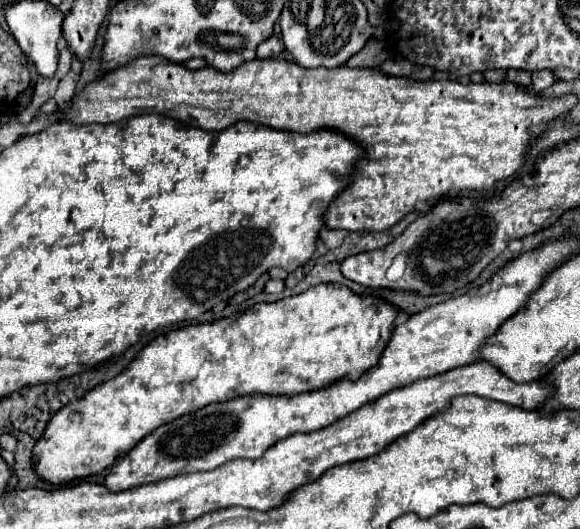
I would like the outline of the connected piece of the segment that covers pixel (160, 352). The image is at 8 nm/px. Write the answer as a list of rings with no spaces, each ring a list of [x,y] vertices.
[[[328,283],[328,285],[310,287],[308,291],[304,291],[300,295],[284,297],[284,299],[274,301],[274,303],[258,303],[250,311],[244,311],[242,315],[238,315],[236,321],[230,323],[228,327],[224,327],[224,331],[220,335],[218,335],[218,321],[200,323],[200,325],[188,325],[188,327],[174,329],[174,331],[168,331],[164,335],[158,335],[156,339],[152,339],[138,353],[138,357],[128,365],[128,369],[124,369],[114,379],[110,379],[110,381],[94,387],[82,399],[78,399],[78,401],[62,407],[50,419],[44,435],[34,445],[34,469],[36,469],[38,477],[44,479],[44,481],[48,481],[48,483],[54,483],[54,485],[68,483],[68,481],[74,481],[74,479],[82,479],[82,477],[88,477],[88,475],[102,473],[104,469],[108,469],[112,465],[112,461],[116,461],[120,455],[128,453],[140,439],[144,439],[144,435],[150,435],[152,431],[156,431],[156,427],[162,427],[164,423],[168,423],[172,419],[178,419],[180,415],[198,411],[200,407],[206,407],[208,403],[224,403],[228,399],[236,399],[236,397],[244,397],[244,395],[286,395],[286,397],[292,397],[292,395],[298,395],[298,393],[308,393],[312,389],[318,391],[322,387],[328,387],[328,385],[334,383],[334,379],[340,379],[340,377],[358,379],[358,375],[364,375],[364,371],[368,371],[370,367],[374,367],[378,363],[378,359],[380,359],[380,355],[382,355],[384,347],[388,345],[390,335],[392,335],[392,323],[394,323],[396,315],[398,315],[398,309],[394,305],[390,305],[388,301],[380,299],[380,297],[362,297],[362,295],[356,295],[354,291],[350,291],[344,285]]]

